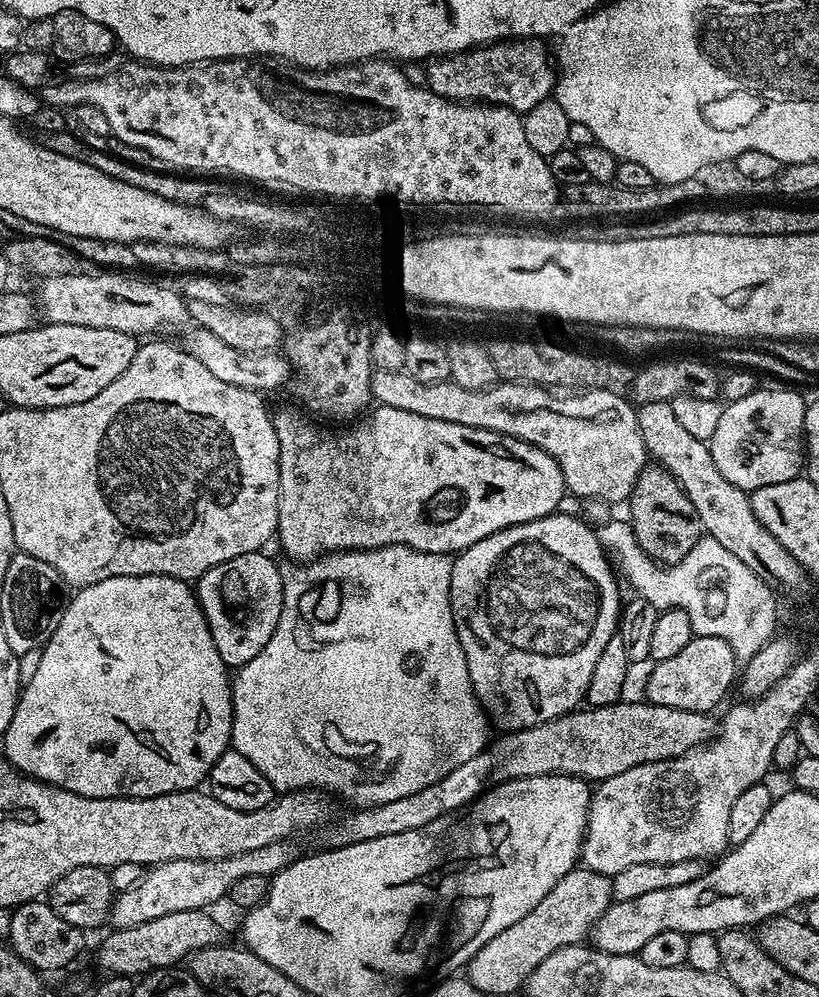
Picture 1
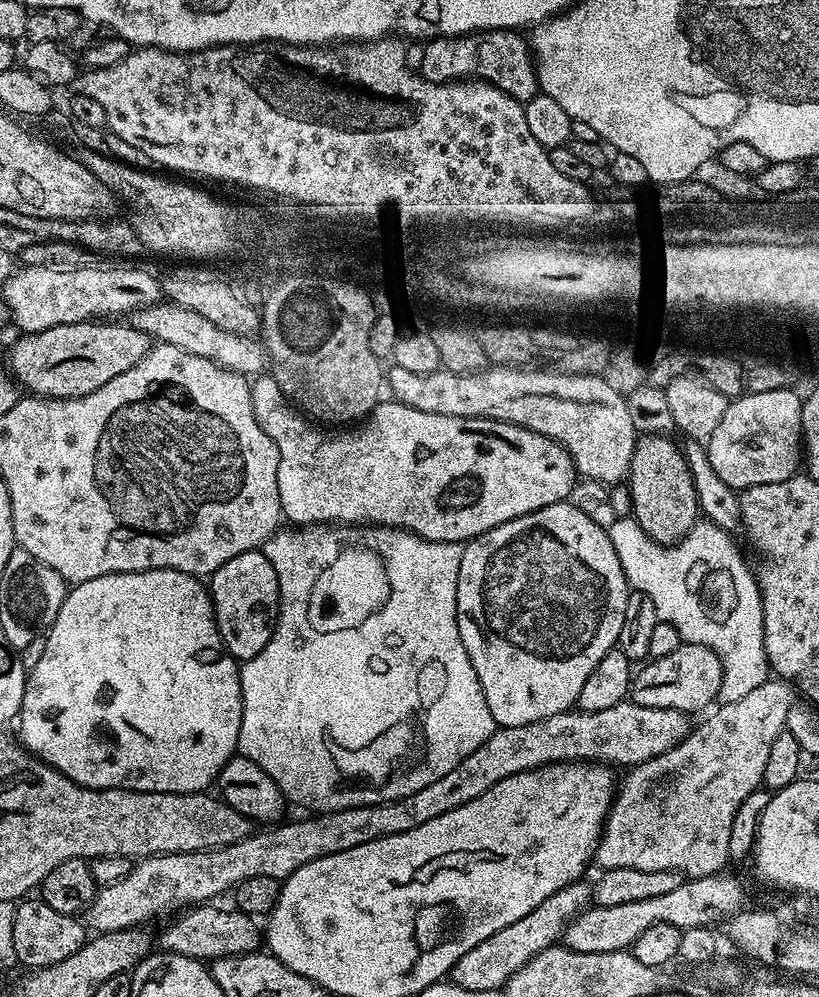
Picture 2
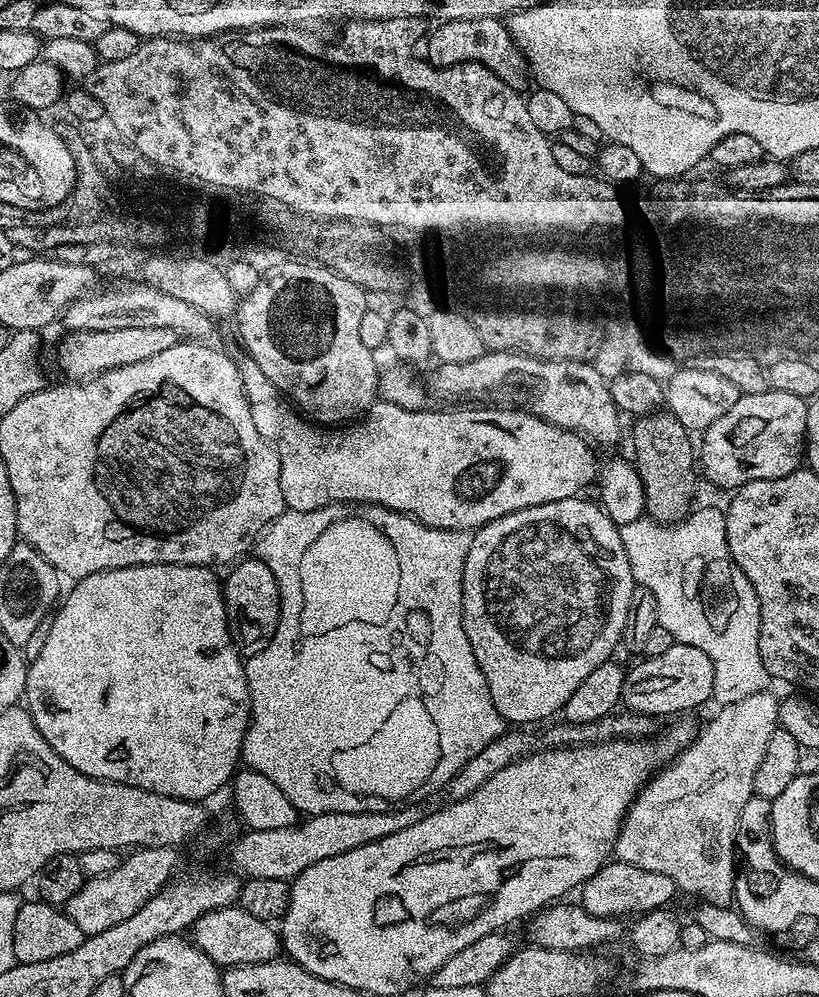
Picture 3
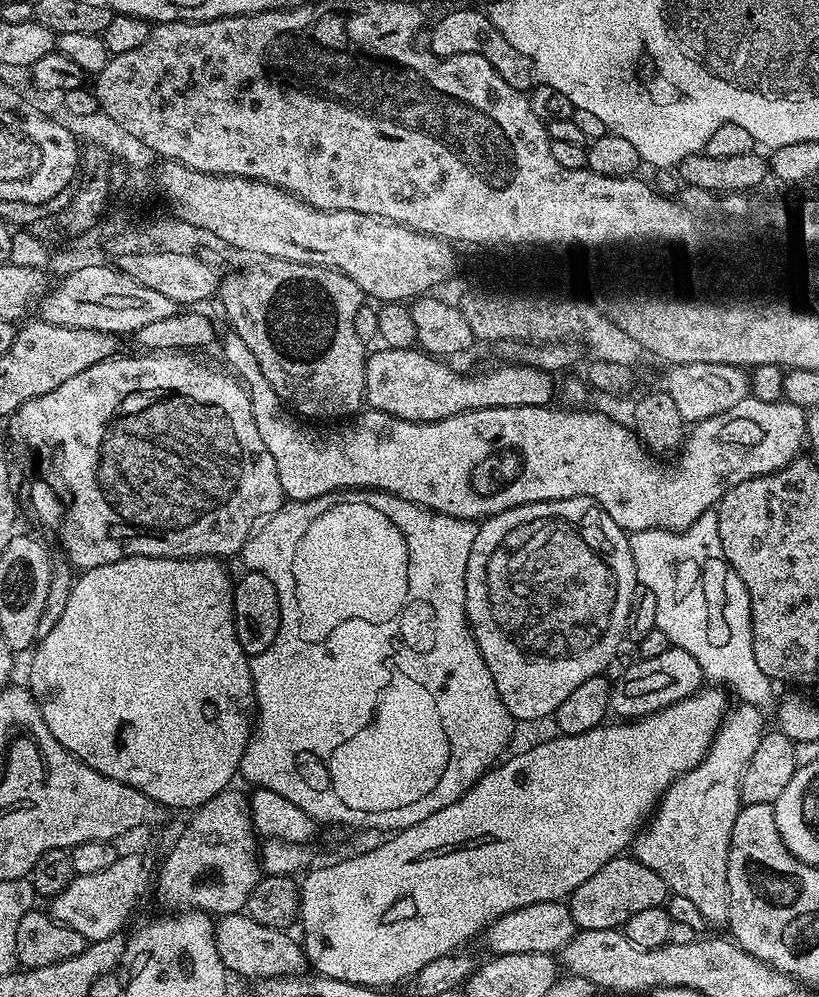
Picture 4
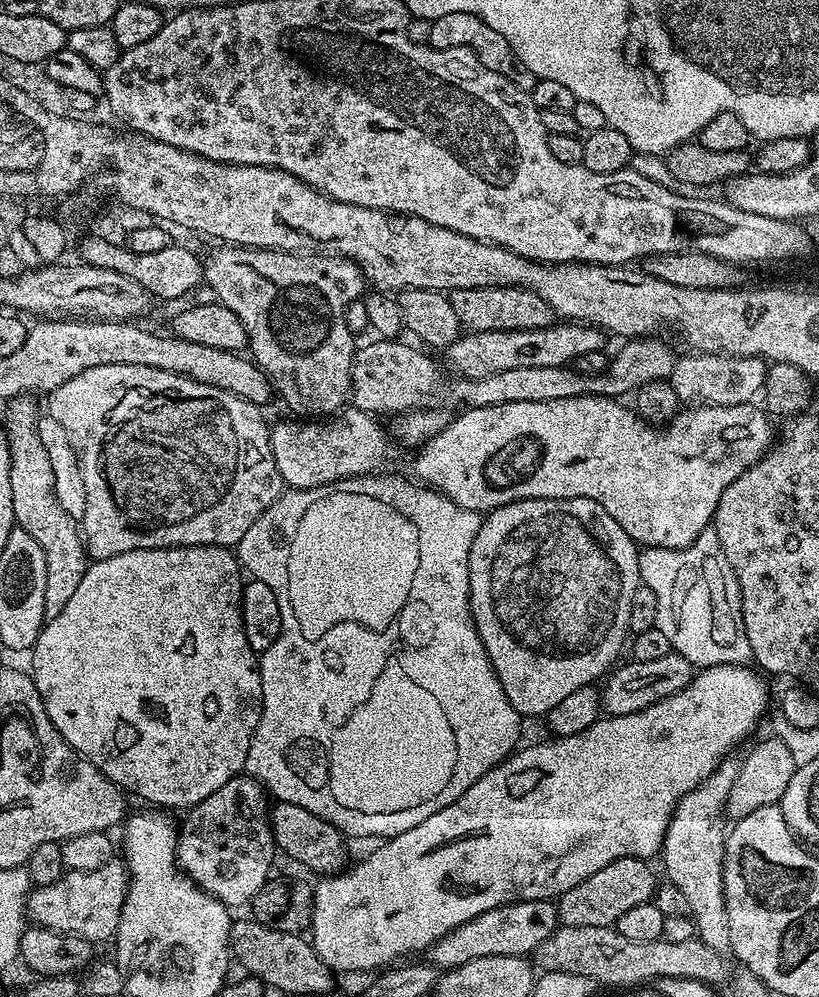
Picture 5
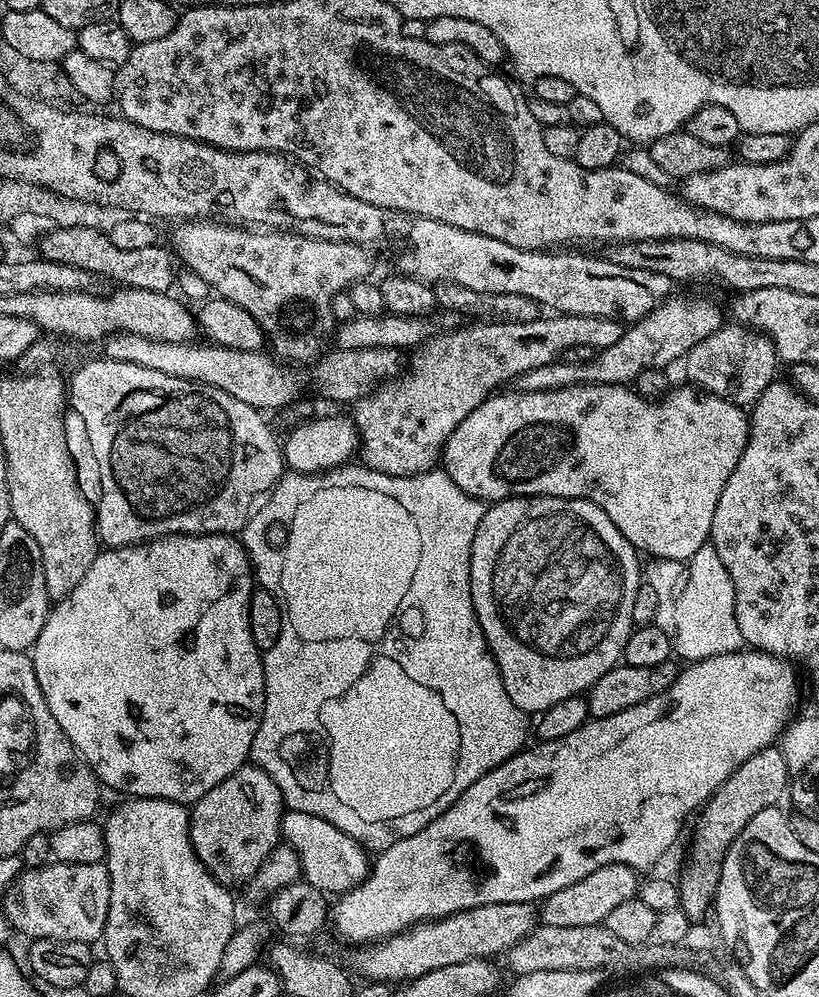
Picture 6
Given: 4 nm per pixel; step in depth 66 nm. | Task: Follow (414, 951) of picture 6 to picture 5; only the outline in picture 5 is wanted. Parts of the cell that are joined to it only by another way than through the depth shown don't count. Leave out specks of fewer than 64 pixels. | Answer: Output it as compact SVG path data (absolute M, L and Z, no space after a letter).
M519 900L513 904L503 904L494 910L486 910L472 918L462 926L450 930L450 934L432 945L430 949L431 963L437 969L457 968L474 958L490 958L491 956L523 956L535 953L546 938L550 938L560 924L560 916L556 912L555 903L551 900Z

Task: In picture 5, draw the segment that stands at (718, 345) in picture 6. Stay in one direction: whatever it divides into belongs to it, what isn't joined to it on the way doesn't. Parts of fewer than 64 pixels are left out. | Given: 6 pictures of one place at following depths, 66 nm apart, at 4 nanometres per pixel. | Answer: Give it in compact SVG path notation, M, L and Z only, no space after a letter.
M697 351L688 355L692 356L681 355L677 359L670 377L681 402L738 406L751 404L761 395L768 364L759 356L725 356L719 352Z

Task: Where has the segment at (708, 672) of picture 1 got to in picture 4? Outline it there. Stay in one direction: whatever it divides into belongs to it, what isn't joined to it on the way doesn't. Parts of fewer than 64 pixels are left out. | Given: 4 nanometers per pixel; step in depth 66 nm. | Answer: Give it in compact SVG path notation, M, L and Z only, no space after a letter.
M673 648L666 650L666 654L658 654L658 658L637 659L620 677L615 677L610 694L611 711L617 712L620 718L635 718L649 716L651 712L662 710L674 702L682 702L682 698L690 698L700 691L706 677L702 666L686 650Z

